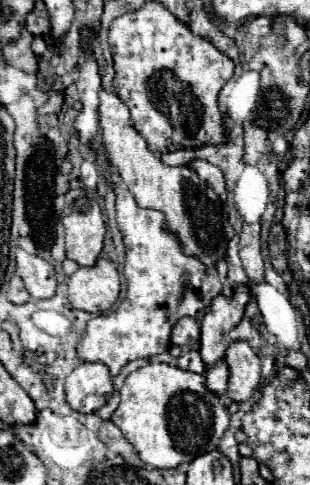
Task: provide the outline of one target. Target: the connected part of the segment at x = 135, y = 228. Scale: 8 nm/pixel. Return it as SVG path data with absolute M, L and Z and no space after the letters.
M96 153L96 163L98 163L102 177L106 179L106 183L112 185L112 189L116 193L116 221L118 221L118 229L124 235L124 245L126 245L124 277L126 277L128 291L126 291L124 301L112 313L94 315L88 321L86 335L80 341L78 355L88 363L104 363L110 369L110 375L114 377L132 359L152 357L152 355L168 351L170 349L170 333L172 333L172 327L176 325L176 321L184 315L194 317L202 307L208 309L212 299L216 295L220 295L222 283L218 279L216 267L208 269L198 257L190 257L190 255L182 253L182 243L178 241L178 237L164 229L164 213L162 211L138 207L138 203L134 201L134 195L124 187L122 177L118 175L114 165L110 163L108 153Z

